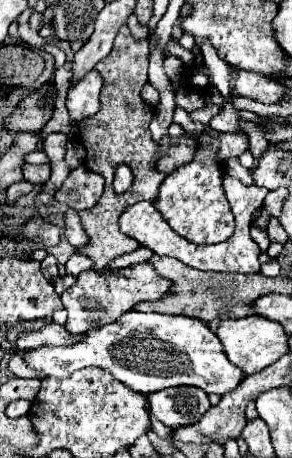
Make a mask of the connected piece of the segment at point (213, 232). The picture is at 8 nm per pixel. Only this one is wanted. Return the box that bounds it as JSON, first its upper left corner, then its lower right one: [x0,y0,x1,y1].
[154,133,250,245]

